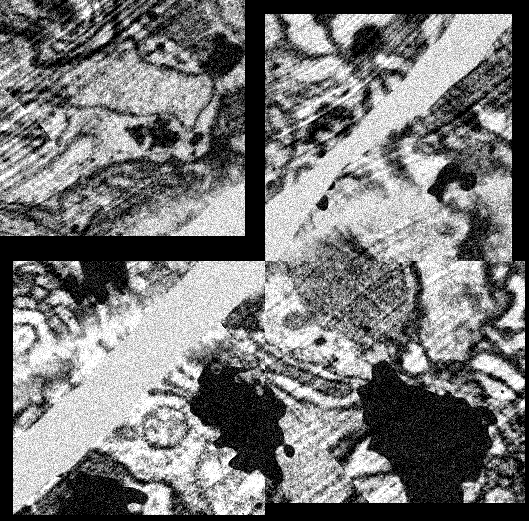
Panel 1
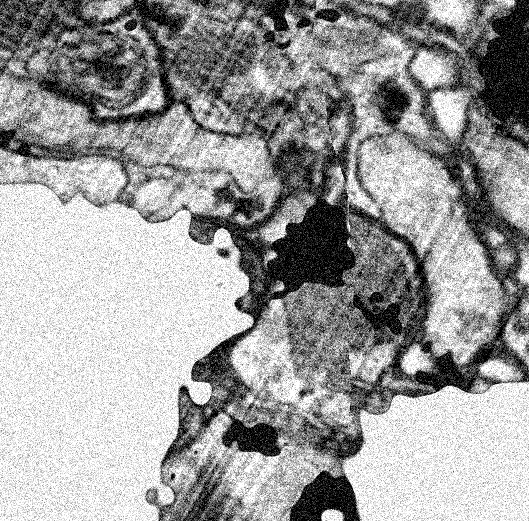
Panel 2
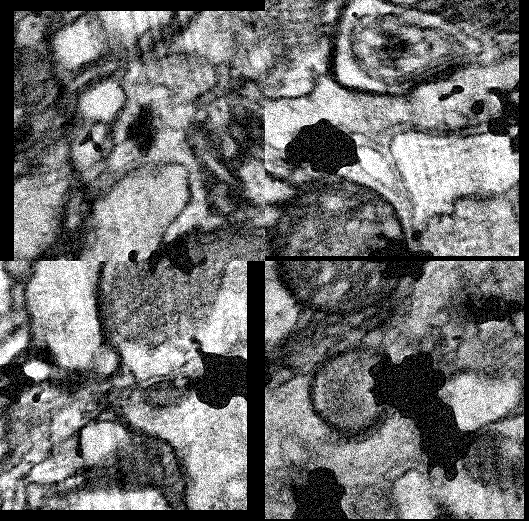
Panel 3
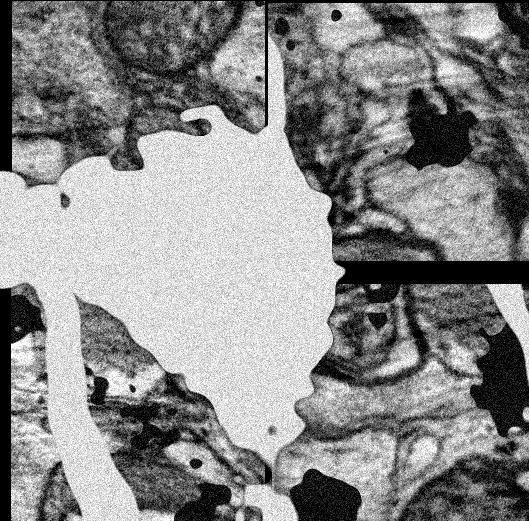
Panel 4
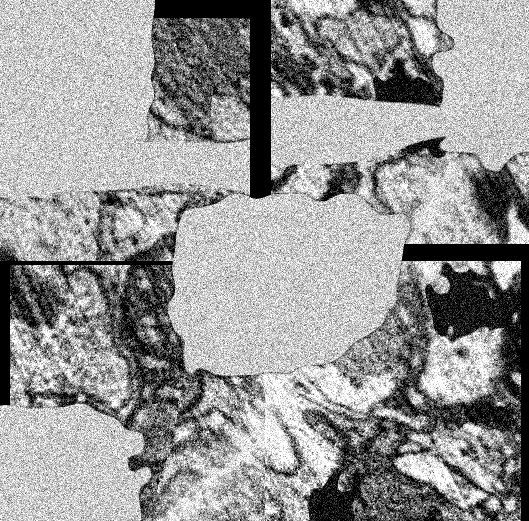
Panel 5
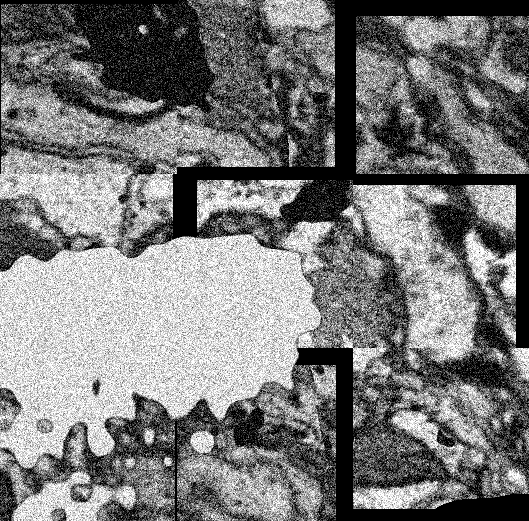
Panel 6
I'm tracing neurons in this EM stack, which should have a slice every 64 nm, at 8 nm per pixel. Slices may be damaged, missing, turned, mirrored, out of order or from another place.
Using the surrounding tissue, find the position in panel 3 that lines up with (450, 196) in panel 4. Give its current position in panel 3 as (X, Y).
(133, 223)

